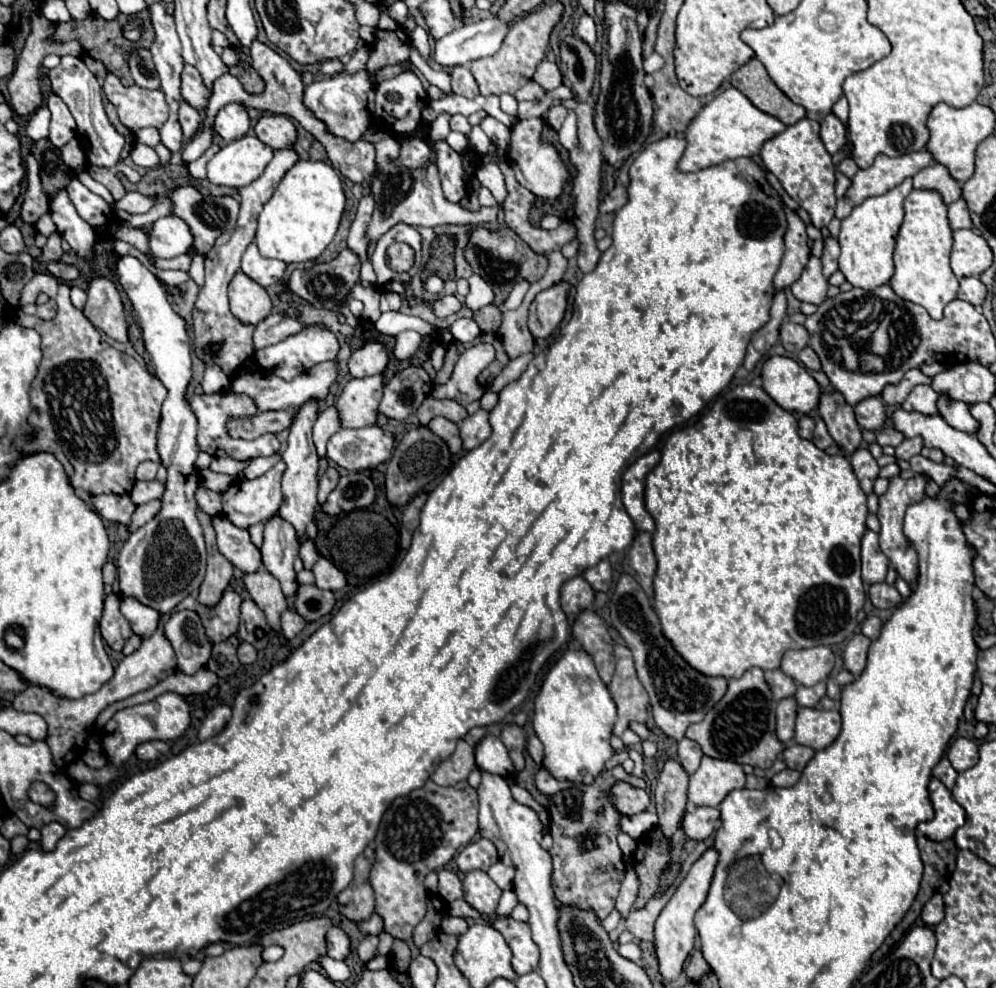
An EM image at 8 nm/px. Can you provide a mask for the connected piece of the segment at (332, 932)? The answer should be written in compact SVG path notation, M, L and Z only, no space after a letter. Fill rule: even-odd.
M331 927L327 933L327 953L329 957L343 961L351 953L351 939L341 927Z

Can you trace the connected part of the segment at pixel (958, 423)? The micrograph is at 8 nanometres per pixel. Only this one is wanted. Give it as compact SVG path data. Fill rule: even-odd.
M945 395L939 397L939 413L943 419L947 419L947 423L959 431L967 431L967 433L975 433L979 429L979 423L971 417L967 403L961 401L949 401Z

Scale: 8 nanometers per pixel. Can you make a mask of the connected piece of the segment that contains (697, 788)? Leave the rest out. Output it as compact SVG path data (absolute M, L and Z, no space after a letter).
M703 757L701 767L689 779L689 801L717 807L727 793L745 787L745 773L739 763Z

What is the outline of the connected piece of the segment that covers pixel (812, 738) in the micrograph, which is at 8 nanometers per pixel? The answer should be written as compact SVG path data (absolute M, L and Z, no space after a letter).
M799 709L797 727L795 727L795 741L799 745L807 745L815 751L825 749L835 741L841 731L841 715L839 711L825 711L825 709Z

